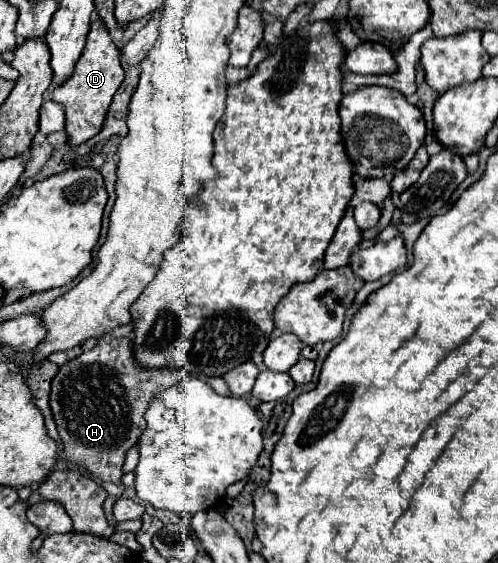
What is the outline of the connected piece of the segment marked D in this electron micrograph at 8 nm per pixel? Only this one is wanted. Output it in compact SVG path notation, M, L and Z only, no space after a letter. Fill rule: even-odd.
M95 20L95 22L91 22L91 30L87 34L87 44L85 44L79 60L75 62L73 74L63 84L49 90L49 98L65 108L65 130L69 134L69 144L79 146L81 142L93 138L93 134L97 134L97 130L101 130L101 122L105 120L111 98L117 92L117 88L121 86L123 76L125 76L119 56L121 56L121 52L115 46L115 42L111 40L109 32L105 30L105 24Z

